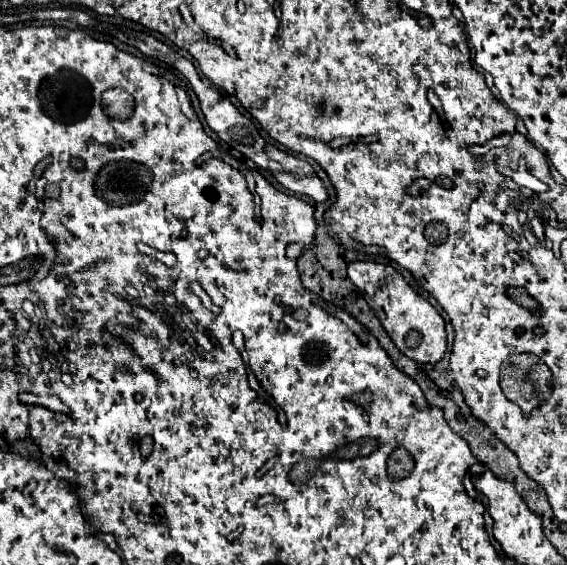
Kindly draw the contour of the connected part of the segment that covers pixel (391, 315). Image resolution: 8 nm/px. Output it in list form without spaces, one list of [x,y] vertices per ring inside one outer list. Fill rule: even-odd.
[[[357,261],[349,265],[349,279],[357,287],[365,287],[367,283],[375,285],[375,293],[371,297],[371,303],[377,305],[385,317],[381,319],[381,325],[385,325],[389,337],[399,347],[401,353],[405,353],[409,359],[419,363],[437,363],[445,355],[447,349],[447,333],[445,321],[437,309],[425,301],[421,295],[417,295],[407,281],[391,267],[381,265],[373,261]],[[373,269],[373,279],[369,279],[369,273]]]

